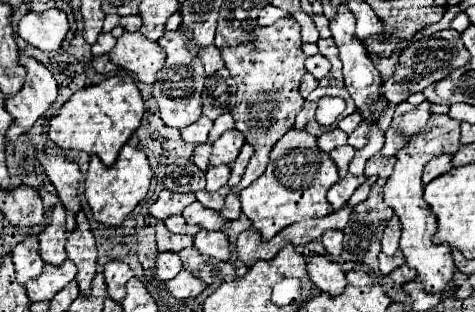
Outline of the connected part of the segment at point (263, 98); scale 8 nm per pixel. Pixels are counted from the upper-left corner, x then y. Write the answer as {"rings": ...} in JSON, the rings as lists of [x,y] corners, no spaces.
{"rings":[[[279,19],[269,27],[255,29],[255,35],[257,39],[253,45],[221,49],[225,67],[229,69],[231,77],[239,87],[237,105],[231,111],[235,119],[235,129],[239,129],[255,149],[241,183],[225,199],[225,207],[221,209],[221,215],[225,219],[237,219],[241,215],[241,203],[235,193],[249,187],[257,177],[263,175],[269,163],[273,145],[293,127],[295,115],[303,107],[299,83],[301,83],[301,77],[307,73],[307,69],[303,65],[305,53],[301,51],[303,41],[299,33],[299,23],[295,19]]]}

